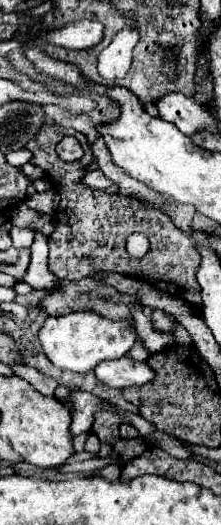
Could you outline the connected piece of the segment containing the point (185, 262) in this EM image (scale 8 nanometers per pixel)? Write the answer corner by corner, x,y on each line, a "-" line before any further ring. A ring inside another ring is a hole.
43,124
25,148
33,154
31,164
37,164
45,170
45,174
53,180
53,186
61,196
61,202
53,214
55,232
49,236
49,270
57,278
81,280
97,272
131,274
133,278
145,280
161,292
183,298
187,304
195,306
197,312
201,310
201,290
195,278
197,268
201,264
201,256
195,248
195,242
187,238
165,212
155,210
153,206
139,202
131,196
107,190
91,190
83,186
81,178
85,176
85,166
93,162
91,148
83,134
61,126
-
63,136
75,136
81,142
85,150
85,156
81,160
63,162
55,154
55,146
-
133,232
143,232
151,240
151,248
145,258
131,258
125,250
125,240
-
153,246
157,246
157,250
153,250

